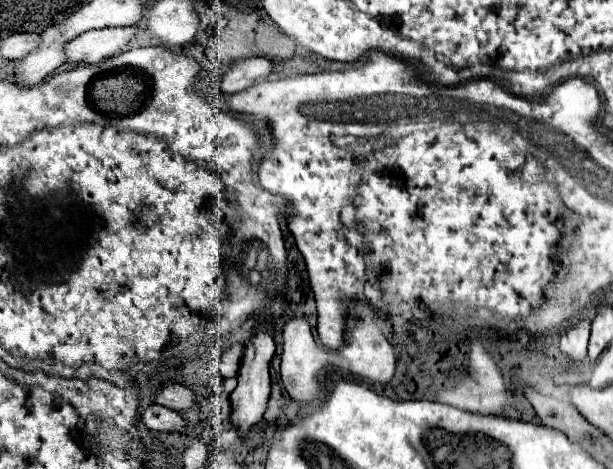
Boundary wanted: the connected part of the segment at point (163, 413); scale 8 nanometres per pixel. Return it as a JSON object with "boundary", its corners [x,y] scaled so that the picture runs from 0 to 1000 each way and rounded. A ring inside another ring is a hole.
{"boundary":[[[258,861],[235,874],[232,900],[241,917],[258,917],[258,921],[294,921],[303,908],[300,891],[290,878],[258,866]]]}

